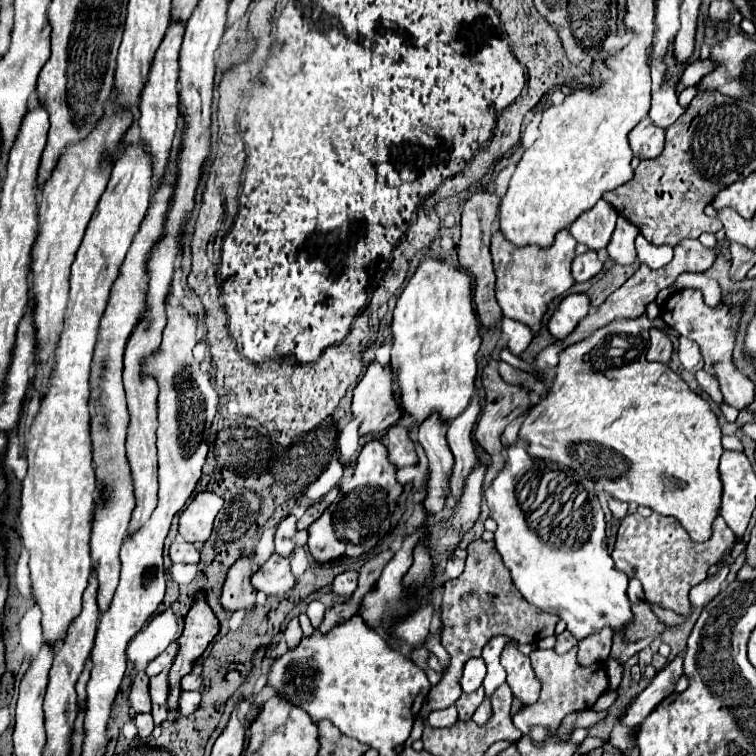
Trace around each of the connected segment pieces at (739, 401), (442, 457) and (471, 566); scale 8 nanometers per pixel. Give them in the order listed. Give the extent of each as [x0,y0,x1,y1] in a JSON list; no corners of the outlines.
[[662,289,754,409],[416,419,452,513],[408,539,558,743]]

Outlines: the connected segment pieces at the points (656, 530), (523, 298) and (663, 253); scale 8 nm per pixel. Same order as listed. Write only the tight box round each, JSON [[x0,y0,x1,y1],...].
[[612,513,736,617],[490,229,576,335],[636,235,672,269]]

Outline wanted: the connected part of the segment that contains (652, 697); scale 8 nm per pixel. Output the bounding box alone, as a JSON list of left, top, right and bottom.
[622,653,684,727]

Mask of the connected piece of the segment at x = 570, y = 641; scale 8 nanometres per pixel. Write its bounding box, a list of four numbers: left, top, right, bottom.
[554,631,578,655]

